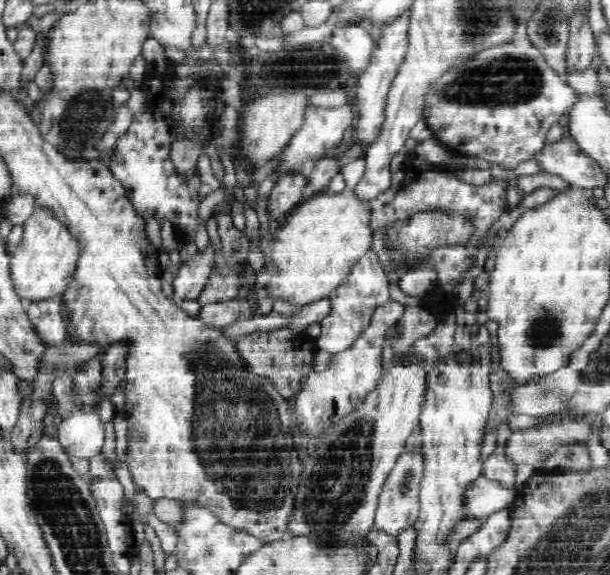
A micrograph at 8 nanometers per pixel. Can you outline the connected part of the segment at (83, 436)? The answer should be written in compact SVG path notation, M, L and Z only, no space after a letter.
M85 408L74 411L68 418L63 419L57 426L57 438L68 455L88 460L101 453L102 445L104 445L104 428L106 426L100 421L97 409Z

